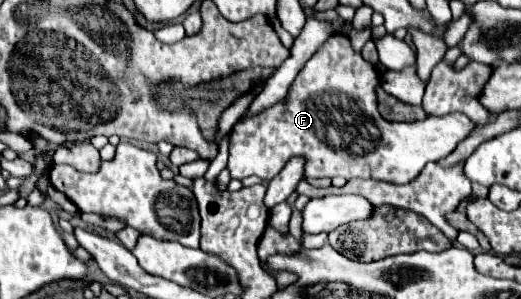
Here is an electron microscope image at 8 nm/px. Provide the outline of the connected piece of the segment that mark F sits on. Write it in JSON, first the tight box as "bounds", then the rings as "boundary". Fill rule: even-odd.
{"bounds":[229,33,473,183],"boundary":[[[333,33],[305,63],[285,101],[239,123],[229,143],[229,171],[233,179],[257,175],[273,179],[285,163],[301,155],[307,159],[305,177],[345,177],[409,183],[429,161],[447,157],[473,123],[461,113],[441,119],[427,117],[413,123],[391,123],[377,111],[377,69],[353,51],[347,35]]]}

